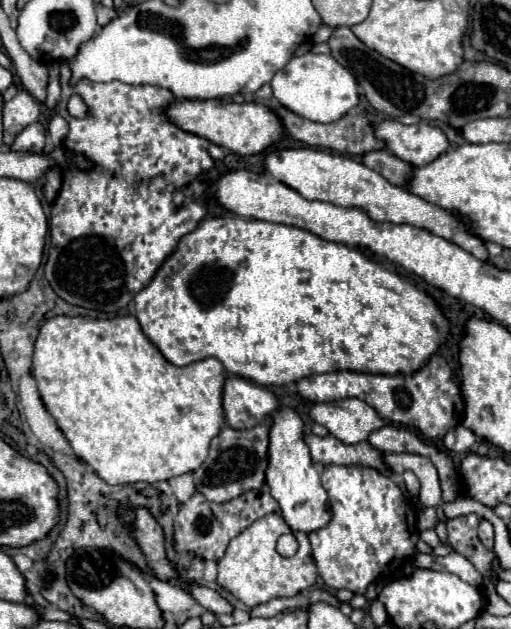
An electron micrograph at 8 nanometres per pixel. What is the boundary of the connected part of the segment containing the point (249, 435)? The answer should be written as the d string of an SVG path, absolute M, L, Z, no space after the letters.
M256 425L244 431L224 427L220 435L212 439L208 459L200 465L200 469L192 473L196 491L200 491L208 501L224 503L242 495L242 491L258 489L266 479L268 441L270 441L270 425Z

